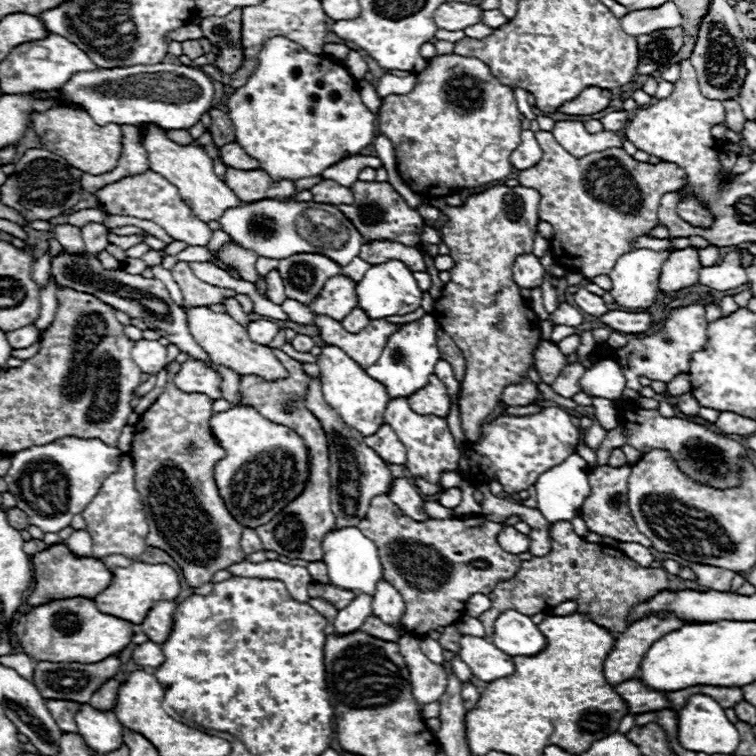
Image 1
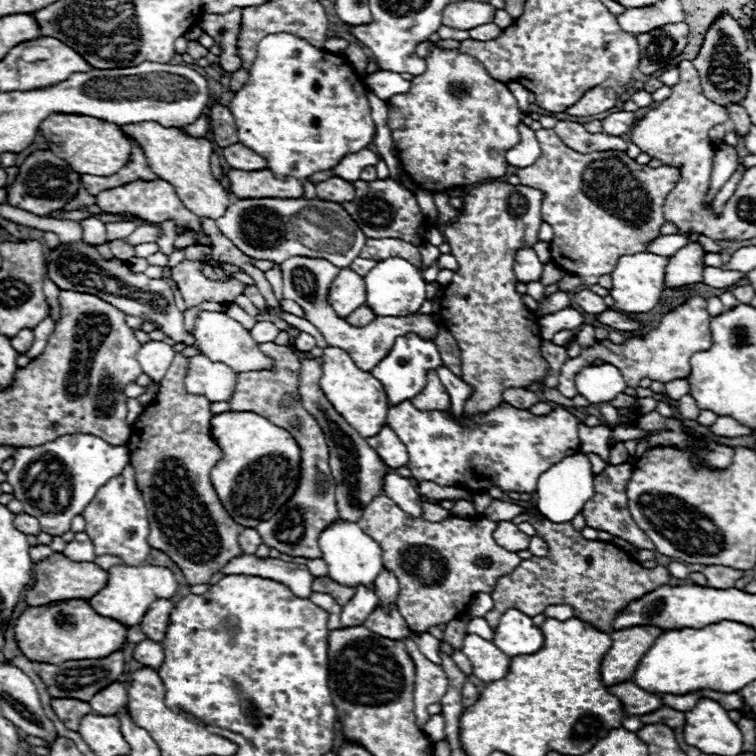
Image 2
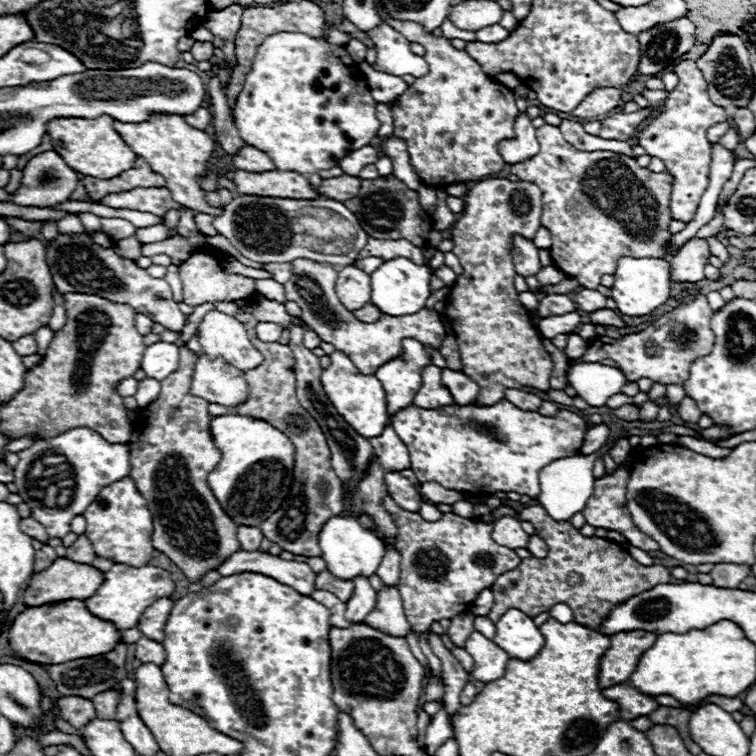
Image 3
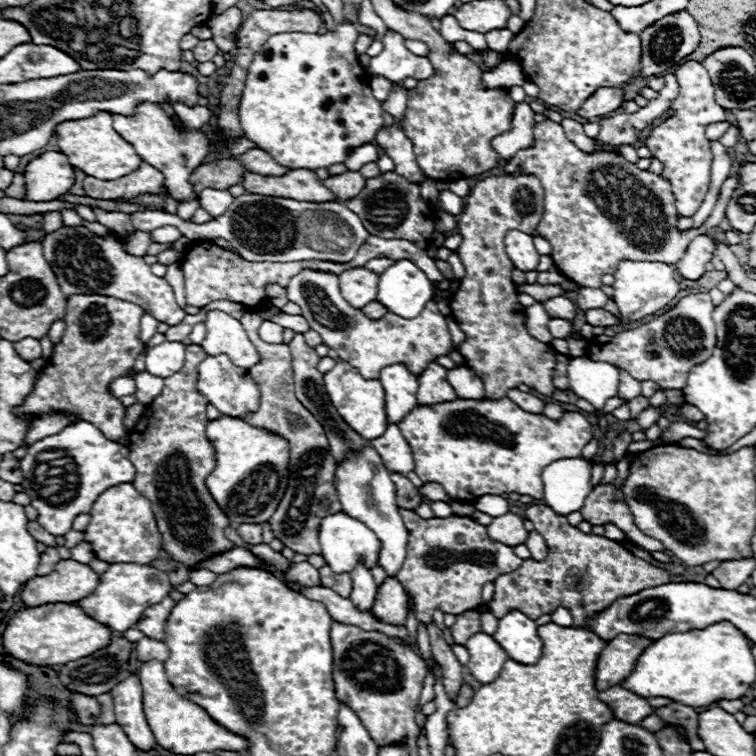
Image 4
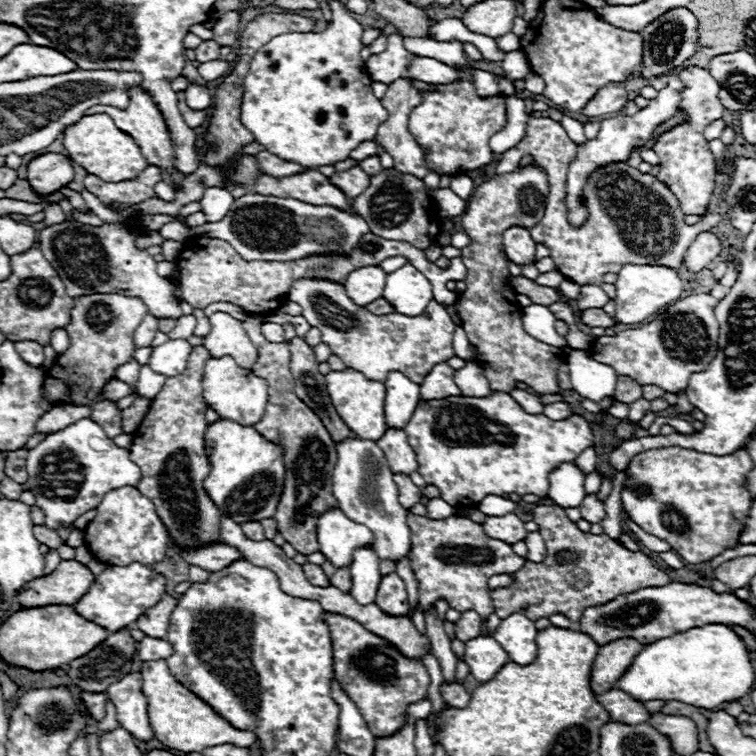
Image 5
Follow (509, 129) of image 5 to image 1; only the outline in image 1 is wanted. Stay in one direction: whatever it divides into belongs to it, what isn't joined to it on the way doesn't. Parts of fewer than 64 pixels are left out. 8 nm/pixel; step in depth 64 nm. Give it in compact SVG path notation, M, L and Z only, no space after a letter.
M522 130L520 132L520 148L516 148L516 152L512 152L510 160L512 160L512 166L516 170L524 170L524 168L530 168L532 164L538 164L540 158L542 158L542 150L534 138L534 132L530 130Z

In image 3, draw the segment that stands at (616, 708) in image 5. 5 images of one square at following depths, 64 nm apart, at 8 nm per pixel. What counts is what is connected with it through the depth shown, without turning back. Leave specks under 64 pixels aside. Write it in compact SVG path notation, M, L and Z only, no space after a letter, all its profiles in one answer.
M620 684L616 688L606 688L606 690L602 690L602 694L618 704L620 720L626 720L626 722L630 722L638 716L648 716L658 708L658 704L654 702L652 696L636 692L628 684Z

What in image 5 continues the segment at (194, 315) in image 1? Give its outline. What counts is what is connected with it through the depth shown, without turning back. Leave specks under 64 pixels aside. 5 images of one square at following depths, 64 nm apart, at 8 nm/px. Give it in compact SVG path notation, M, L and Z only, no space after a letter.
M214 312L210 316L210 332L204 338L204 348L214 358L232 356L240 368L252 368L258 360L258 350L246 336L242 322L226 312Z

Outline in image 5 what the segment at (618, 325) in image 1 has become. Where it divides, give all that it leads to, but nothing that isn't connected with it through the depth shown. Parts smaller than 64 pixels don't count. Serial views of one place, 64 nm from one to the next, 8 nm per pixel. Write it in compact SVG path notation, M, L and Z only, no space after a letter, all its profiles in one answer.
M590 308L590 310L582 310L582 314L580 314L580 320L586 324L586 326L590 326L590 328L594 328L594 326L602 326L602 328L612 328L612 324L614 324L614 320L604 312L604 310L600 310L600 308Z

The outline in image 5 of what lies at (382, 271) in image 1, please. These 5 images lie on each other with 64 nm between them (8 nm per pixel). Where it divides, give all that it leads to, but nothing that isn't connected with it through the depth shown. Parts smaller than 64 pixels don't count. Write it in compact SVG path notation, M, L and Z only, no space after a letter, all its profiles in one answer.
M406 264L388 274L384 298L396 308L396 312L406 316L420 316L434 296L428 278L412 264Z

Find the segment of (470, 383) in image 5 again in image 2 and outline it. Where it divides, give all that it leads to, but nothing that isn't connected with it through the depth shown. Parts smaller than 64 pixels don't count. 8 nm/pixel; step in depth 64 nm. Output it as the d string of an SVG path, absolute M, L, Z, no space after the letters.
M440 366L440 368L436 368L436 372L438 372L438 376L440 376L440 380L442 380L442 384L444 384L444 388L446 388L446 392L452 396L452 406L450 406L450 412L454 414L454 416L460 416L462 414L462 410L464 410L464 404L466 404L466 400L472 396L472 386L470 384L466 384L460 376L456 376L456 374L452 374L452 370L448 370L446 366Z

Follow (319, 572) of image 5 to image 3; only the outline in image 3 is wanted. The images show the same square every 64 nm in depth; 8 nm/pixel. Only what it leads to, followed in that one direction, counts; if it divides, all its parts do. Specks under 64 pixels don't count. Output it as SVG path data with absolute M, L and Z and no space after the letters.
M238 550L230 558L226 558L216 572L222 576L228 576L232 572L260 572L266 576L272 576L274 580L280 580L282 584L288 584L290 588L296 588L300 594L308 594L314 590L314 570L306 562L292 562L292 560L282 560L278 556L262 554L262 552L246 552Z

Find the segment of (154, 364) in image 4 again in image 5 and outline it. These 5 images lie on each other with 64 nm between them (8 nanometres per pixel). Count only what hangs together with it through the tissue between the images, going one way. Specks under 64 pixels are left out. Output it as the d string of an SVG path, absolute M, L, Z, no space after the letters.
M168 340L152 348L148 366L158 374L178 376L180 372L186 370L190 352L192 352L192 344L188 340Z

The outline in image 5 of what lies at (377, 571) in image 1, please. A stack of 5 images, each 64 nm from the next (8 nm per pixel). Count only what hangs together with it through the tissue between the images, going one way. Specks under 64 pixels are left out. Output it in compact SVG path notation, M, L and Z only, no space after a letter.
M330 508L318 516L316 534L320 552L332 560L336 568L352 564L354 548L370 546L374 542L372 532L364 524L352 522L340 508Z

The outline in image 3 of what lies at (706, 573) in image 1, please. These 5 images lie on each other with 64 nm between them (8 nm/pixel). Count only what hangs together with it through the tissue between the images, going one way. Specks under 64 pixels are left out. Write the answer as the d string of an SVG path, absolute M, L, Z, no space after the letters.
M718 564L710 572L714 586L720 588L738 588L738 584L750 574L750 566L740 566L740 564Z

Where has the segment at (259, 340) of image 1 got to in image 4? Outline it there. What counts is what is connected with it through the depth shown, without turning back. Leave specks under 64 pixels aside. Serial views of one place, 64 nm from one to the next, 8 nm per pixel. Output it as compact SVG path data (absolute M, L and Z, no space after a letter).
M264 320L262 326L258 328L260 338L262 340L268 340L270 344L280 344L282 342L282 330L284 330L282 326L278 326L278 324L270 322L270 320Z

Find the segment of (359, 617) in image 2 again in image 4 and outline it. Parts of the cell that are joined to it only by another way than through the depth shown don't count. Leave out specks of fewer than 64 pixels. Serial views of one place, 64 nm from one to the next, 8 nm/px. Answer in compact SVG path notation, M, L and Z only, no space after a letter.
M358 564L350 572L350 576L352 576L352 592L350 592L352 602L356 602L358 608L372 608L376 600L376 590L378 590L372 570L366 568L364 564Z

